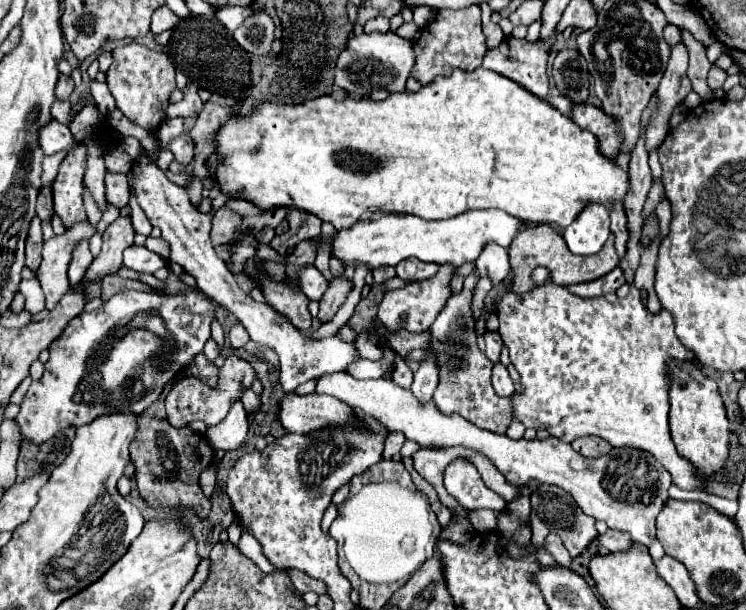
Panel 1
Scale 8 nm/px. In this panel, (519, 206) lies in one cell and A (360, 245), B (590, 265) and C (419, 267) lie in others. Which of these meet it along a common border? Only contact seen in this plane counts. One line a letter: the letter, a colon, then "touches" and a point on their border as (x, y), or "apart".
A: touches (454, 215)
B: touches (545, 223)
C: apart

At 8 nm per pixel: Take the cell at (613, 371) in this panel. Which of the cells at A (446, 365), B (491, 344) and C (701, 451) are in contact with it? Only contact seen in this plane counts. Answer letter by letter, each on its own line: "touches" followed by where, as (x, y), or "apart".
A: touches (511, 408)
B: touches (501, 336)
C: touches (669, 412)

